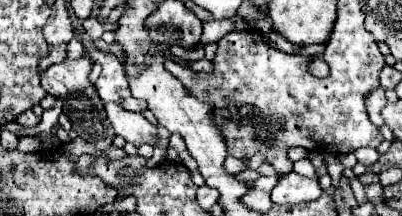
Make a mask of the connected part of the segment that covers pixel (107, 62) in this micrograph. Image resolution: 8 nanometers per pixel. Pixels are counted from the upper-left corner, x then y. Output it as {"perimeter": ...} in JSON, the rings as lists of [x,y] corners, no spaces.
{"perimeter":[[[93,48],[93,50],[89,50],[89,58],[91,58],[91,62],[101,64],[101,68],[103,68],[99,80],[95,82],[95,90],[101,96],[101,100],[115,102],[121,108],[131,110],[131,112],[147,110],[145,102],[139,102],[137,98],[131,96],[123,64],[113,54],[107,54],[107,52]]]}

